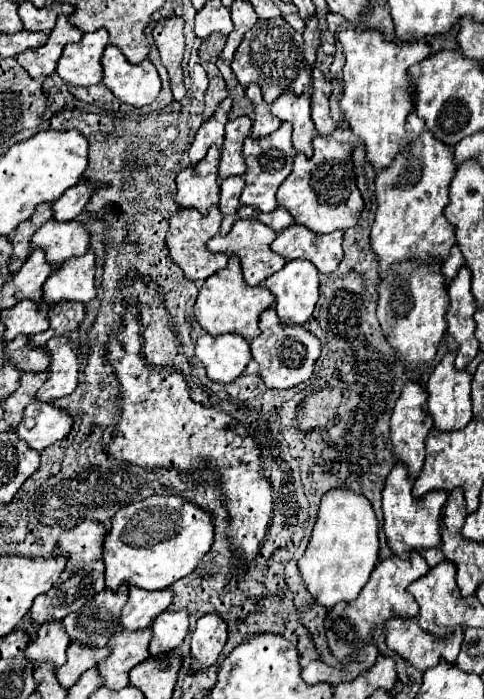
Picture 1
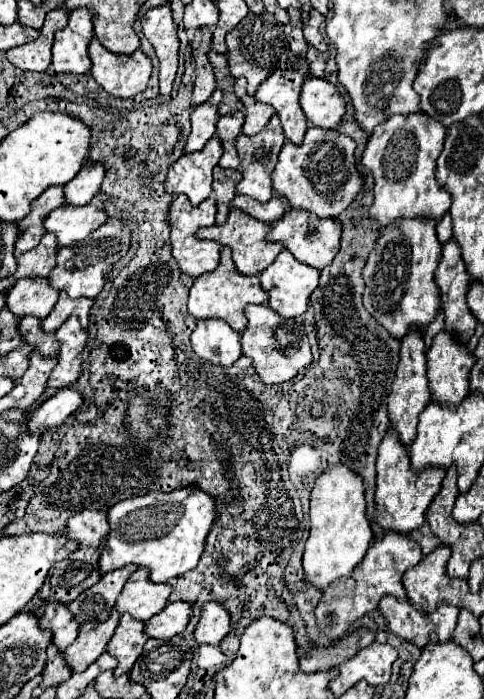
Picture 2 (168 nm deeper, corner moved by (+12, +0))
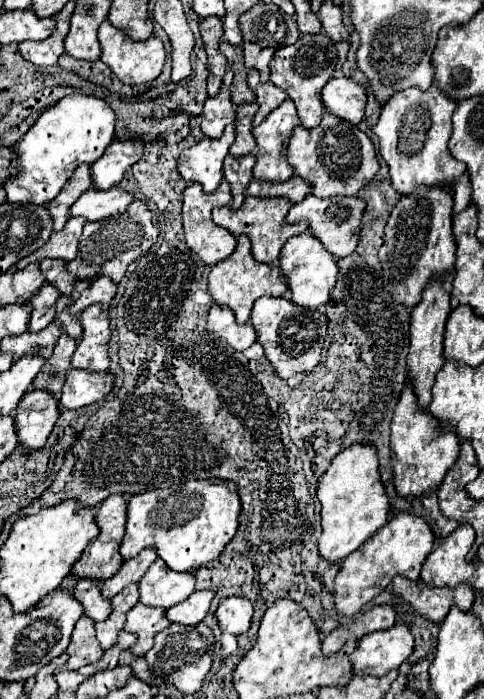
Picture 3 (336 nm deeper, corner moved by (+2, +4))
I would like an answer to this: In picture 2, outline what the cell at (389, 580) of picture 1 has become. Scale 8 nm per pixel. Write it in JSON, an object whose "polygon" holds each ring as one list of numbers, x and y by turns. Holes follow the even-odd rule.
{"polygon":[[388,531,382,539,378,539,366,553,360,565,352,571,350,577,336,579,320,597,320,603,316,607,316,623,322,635,326,635,330,641,338,641,344,637,354,621,364,617,370,611,376,611,380,599,384,595,392,595,400,601,406,599,406,591,402,587,402,575,408,567,414,567,420,563,422,553,416,541,412,541,406,535]]}

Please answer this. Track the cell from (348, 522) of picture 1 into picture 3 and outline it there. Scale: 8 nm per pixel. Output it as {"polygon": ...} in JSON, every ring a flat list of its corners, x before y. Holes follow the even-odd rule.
{"polygon":[[352,443,346,447,342,453,336,455,336,459,330,463,328,471,320,477,316,497,322,505,322,535,318,539,318,549,320,555,328,561,344,561,352,551,356,551,364,541,368,541,384,523,388,521,388,511,390,511,390,501,386,495,386,489,380,479,380,469,378,469,378,453,374,447,364,445,364,443]]}

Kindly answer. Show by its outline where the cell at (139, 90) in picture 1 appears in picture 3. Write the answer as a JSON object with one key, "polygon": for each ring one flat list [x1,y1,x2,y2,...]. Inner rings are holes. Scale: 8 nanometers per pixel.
{"polygon":[[104,21,100,25,98,39,100,39,100,47,102,47,102,57,100,59,114,71,114,75,122,83,126,83,126,85,142,85,142,83,154,81,162,73,166,53,164,53,164,45,162,45,162,41,158,37,152,35,146,41,134,41,124,31,120,31,114,25,110,25,108,21]]}

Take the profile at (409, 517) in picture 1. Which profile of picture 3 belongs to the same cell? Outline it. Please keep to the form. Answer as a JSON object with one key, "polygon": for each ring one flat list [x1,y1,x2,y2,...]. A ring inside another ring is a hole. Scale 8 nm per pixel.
{"polygon":[[410,383,402,389,400,401,394,409,392,417,392,467,394,467,394,485,396,491,404,497,422,497,424,493,432,493,444,479,446,471,458,459,460,439,450,431,450,427,442,427,430,411,422,411,418,407,418,399,414,399,414,391,410,391]]}

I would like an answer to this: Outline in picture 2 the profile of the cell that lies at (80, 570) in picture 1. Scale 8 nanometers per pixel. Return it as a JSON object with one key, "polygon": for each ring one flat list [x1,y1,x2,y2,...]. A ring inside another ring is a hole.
{"polygon":[[82,511,82,513,76,513,72,519,68,519,66,537,78,541,78,549,72,555,68,555,66,559,62,559,60,563,56,563,52,567,52,571,48,573,48,579,40,587,40,599,44,603,68,605,80,593,84,593,88,587,98,583,98,579,100,579,98,559,100,559,100,553,104,551,108,529,110,527,108,527,108,521,106,521,106,513,102,513,102,511]]}

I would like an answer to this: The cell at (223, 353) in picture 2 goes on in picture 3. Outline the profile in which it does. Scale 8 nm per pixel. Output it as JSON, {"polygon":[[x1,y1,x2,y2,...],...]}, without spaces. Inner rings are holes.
{"polygon":[[212,305,208,313,208,329,224,339,236,351,248,349,256,341,256,329,250,323,236,323,234,313,226,305]]}

